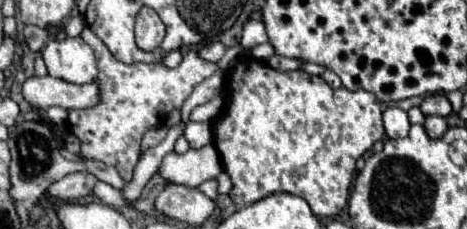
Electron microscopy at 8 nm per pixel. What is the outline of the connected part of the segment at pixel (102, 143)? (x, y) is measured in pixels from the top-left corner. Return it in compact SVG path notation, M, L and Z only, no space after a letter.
M89 28L83 30L81 38L93 48L97 64L99 64L99 78L97 78L99 102L91 108L69 110L69 118L67 118L69 132L79 138L83 158L97 160L107 166L115 166L125 182L129 182L133 176L133 168L141 154L143 134L149 128L161 124L173 108L181 108L181 104L191 94L195 84L209 78L217 68L229 68L229 66L237 64L241 58L265 60L275 54L275 48L269 42L255 46L253 50L235 46L225 52L225 56L219 60L219 64L211 64L207 60L201 60L195 54L195 50L189 50L177 68L167 68L163 62L153 62L153 64L143 64L143 62L141 64L123 64L123 62L119 62Z

